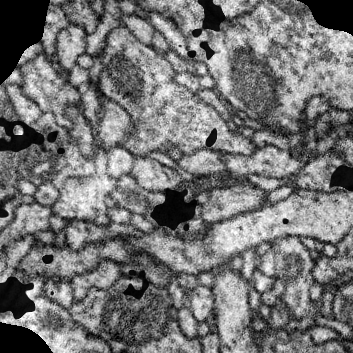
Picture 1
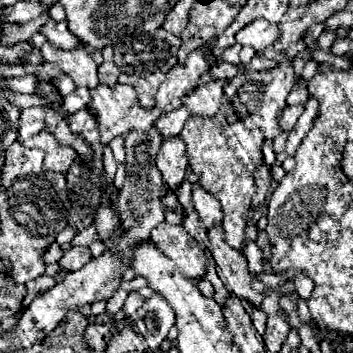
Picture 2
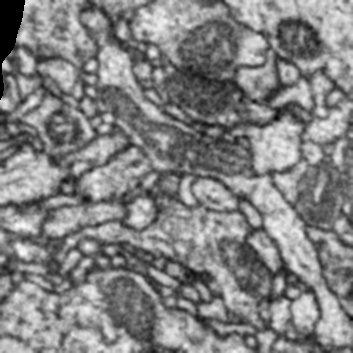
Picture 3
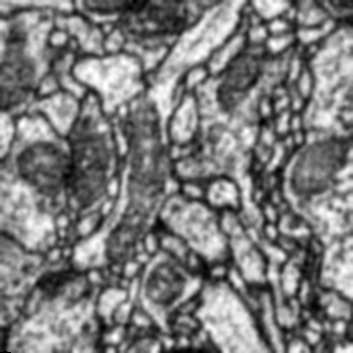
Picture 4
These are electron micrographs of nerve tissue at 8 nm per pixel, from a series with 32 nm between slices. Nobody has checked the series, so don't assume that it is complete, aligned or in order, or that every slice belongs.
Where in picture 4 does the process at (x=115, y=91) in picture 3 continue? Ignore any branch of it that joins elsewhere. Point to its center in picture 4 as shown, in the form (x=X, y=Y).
(x=147, y=181)

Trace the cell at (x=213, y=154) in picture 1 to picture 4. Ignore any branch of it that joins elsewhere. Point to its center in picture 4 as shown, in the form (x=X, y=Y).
(x=221, y=195)

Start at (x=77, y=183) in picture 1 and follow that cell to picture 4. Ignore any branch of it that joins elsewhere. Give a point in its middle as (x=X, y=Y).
(x=118, y=78)

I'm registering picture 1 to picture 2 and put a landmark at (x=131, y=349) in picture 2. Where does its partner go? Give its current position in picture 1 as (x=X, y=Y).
(x=308, y=287)

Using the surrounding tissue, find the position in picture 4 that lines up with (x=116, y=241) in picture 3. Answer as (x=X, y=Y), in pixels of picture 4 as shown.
(x=255, y=203)

